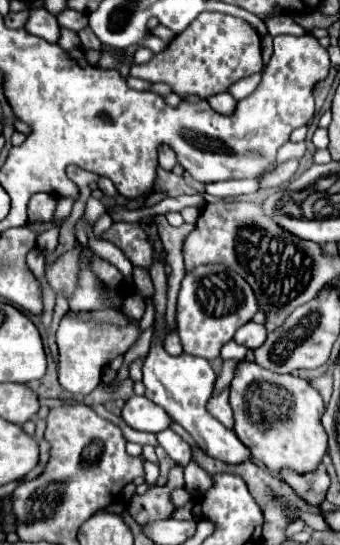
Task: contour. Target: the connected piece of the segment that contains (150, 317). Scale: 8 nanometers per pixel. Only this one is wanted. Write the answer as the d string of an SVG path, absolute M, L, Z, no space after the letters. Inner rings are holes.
M144 299L144 301L146 304L146 309L145 309L145 313L144 313L143 317L139 321L141 333L143 333L146 329L151 327L155 321L154 306L149 302L149 299ZM150 304L151 304L151 310L150 310Z

